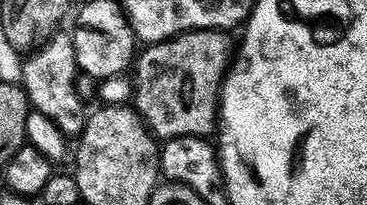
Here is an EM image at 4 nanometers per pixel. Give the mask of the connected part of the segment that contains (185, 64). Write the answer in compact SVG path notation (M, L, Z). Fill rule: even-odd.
M188 30L186 34L176 34L165 42L146 45L142 49L145 51L142 54L140 51L136 55L135 69L131 74L133 84L131 102L137 113L144 118L145 125L158 139L164 140L175 136L204 138L218 129L221 85L225 82L231 59L235 54L235 46L234 43L229 43L229 36L224 30Z

